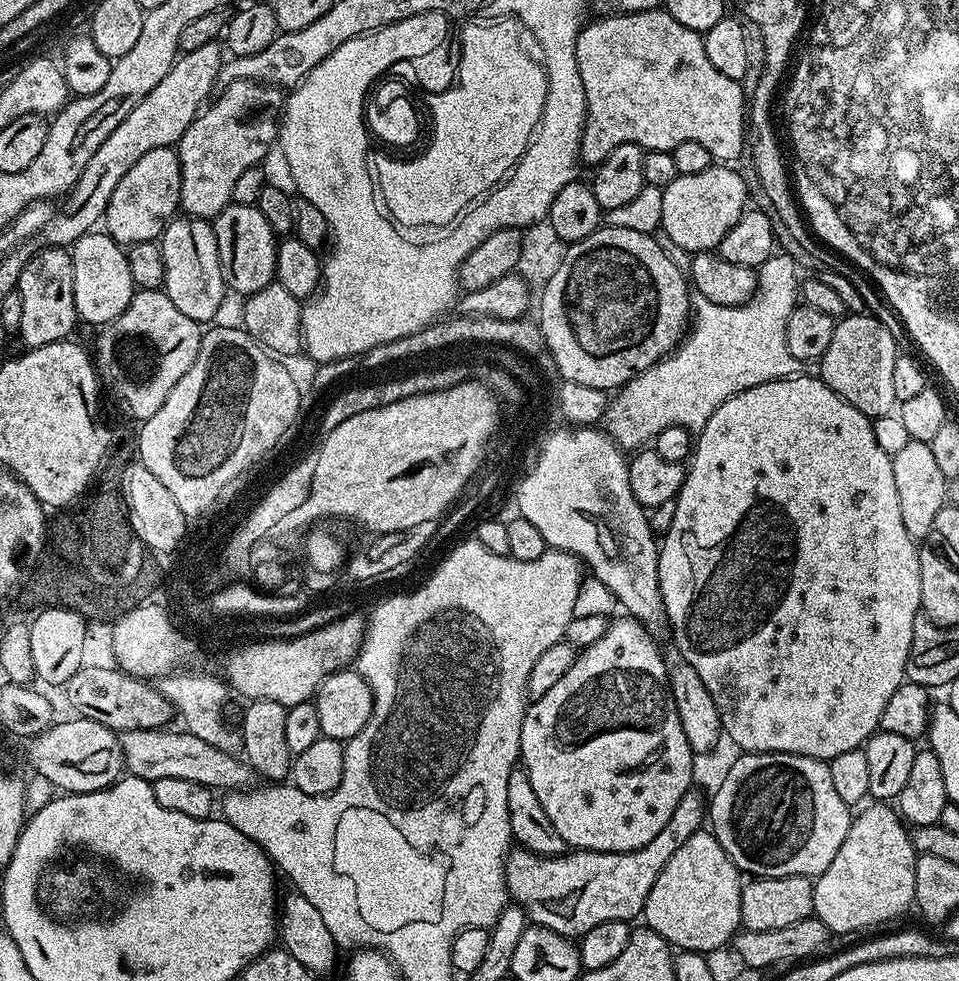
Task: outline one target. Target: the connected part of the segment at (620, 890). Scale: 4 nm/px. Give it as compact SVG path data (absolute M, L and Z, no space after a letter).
M690 790L678 802L674 814L670 814L670 822L658 830L657 836L646 846L629 852L581 852L579 850L568 850L559 856L542 856L538 853L529 852L523 847L517 847L509 851L508 859L504 861L504 881L508 887L508 895L515 903L519 904L528 914L532 924L540 924L544 928L554 930L558 934L569 938L579 938L594 930L601 922L614 922L615 920L635 921L644 911L644 903L654 890L654 882L658 882L658 874L674 858L674 850L686 842L696 832L701 831L706 820L706 800Z

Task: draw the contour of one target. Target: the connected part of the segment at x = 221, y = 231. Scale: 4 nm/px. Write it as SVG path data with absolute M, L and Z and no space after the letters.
M229 204L223 208L214 218L212 229L218 242L218 258L220 269L224 275L225 285L236 292L241 292L241 297L247 298L266 285L276 280L276 246L278 243L277 233L272 231L270 222L262 218L260 209L255 204Z

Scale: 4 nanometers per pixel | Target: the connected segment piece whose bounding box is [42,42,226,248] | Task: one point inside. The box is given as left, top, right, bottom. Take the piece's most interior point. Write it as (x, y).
(159, 121)

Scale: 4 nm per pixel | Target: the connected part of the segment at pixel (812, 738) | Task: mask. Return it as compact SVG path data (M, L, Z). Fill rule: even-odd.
M790 376L787 380L771 380L762 386L754 386L734 394L706 422L706 426L698 433L694 440L694 451L690 457L684 473L684 485L680 487L671 509L672 521L668 524L668 533L662 536L658 547L660 557L658 558L658 582L660 583L660 593L664 599L664 614L667 623L676 631L678 651L683 654L684 659L698 670L698 678L706 682L706 690L715 698L718 706L720 721L725 733L737 742L743 753L767 753L767 752L789 752L792 755L806 755L810 758L830 761L838 758L838 754L846 754L846 750L863 748L864 743L876 733L880 726L882 710L886 707L886 702L890 702L890 697L894 695L894 690L905 683L906 662L910 654L910 638L914 634L914 622L916 617L921 615L920 595L922 594L922 578L920 577L920 550L917 541L912 539L910 534L906 534L906 526L902 526L902 506L898 506L898 490L894 487L894 466L892 458L878 446L878 438L874 438L872 429L873 421L866 414L862 414L850 402L846 402L830 386L826 386L823 380L816 376Z

